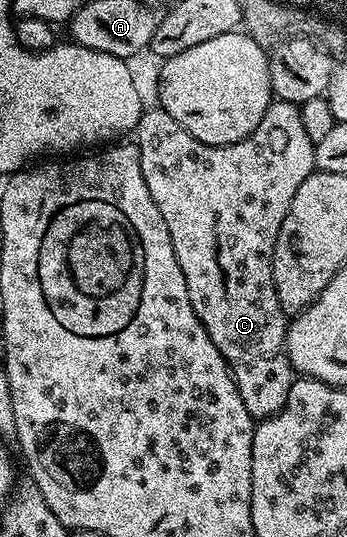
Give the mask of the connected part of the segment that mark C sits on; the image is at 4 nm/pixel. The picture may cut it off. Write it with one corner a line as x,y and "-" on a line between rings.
273,101
265,109
265,117
253,129
251,135
246,135
241,141
230,143
224,147
210,147
207,143
197,141
197,137
190,135
169,113
165,113
163,108
155,105
153,109
144,110
143,116
139,118
139,123
133,132
133,142
139,151
141,161
141,177
145,177
145,185
149,185
149,197
153,197
153,202
157,204
157,209
161,209
161,217
165,217
165,225
169,225
169,237
173,241
173,253
177,253
177,261
181,265
181,273
185,273
185,289
189,289
189,301
197,313
197,317
205,325
213,345
221,353
221,357
231,369
231,376
235,379
237,389
241,393
241,401
245,401
245,409
249,409
251,418
258,421
268,419
270,415
276,415
285,405
289,397
289,389
293,382
293,368
287,356
287,325
288,316
277,297
277,289
273,281
273,253
275,252
275,242
277,233
281,233
281,221
285,221
285,213
289,213
289,205
293,201
293,193
297,193
301,181
309,177
311,172
316,170
315,165
315,144
309,141
309,133
305,133
305,125
301,121
301,113
298,106
293,103

